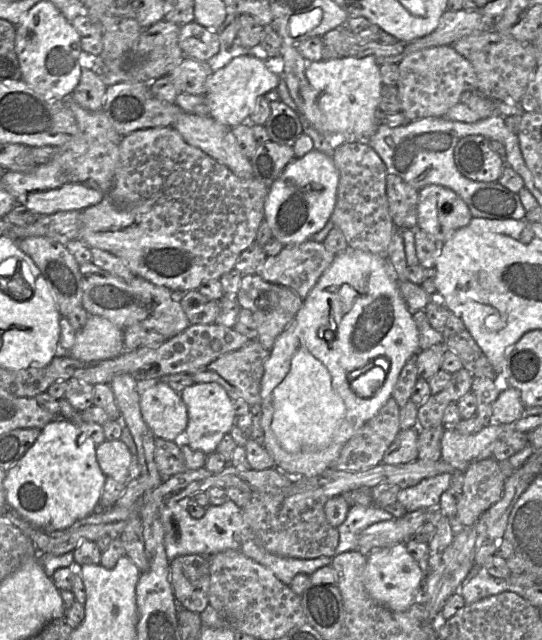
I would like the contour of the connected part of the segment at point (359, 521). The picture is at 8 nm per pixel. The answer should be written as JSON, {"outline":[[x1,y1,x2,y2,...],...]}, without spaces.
{"outline":[[351,505,345,521,338,527,339,542,336,555,357,551,359,535,369,526,394,519,394,516,376,505]]}

